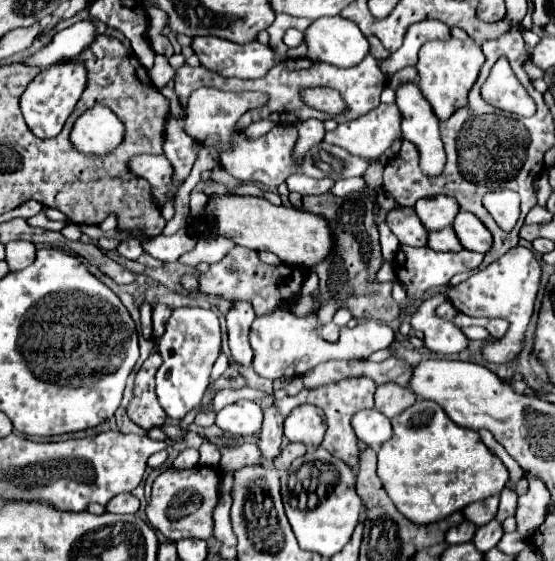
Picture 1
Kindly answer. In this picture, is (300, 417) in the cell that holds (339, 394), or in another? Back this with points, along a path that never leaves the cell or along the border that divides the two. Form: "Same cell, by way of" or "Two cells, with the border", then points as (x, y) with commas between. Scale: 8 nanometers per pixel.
Two cells, with the border (284, 416), (289, 415), (295, 408), (303, 404), (318, 406), (324, 412), (324, 419), (326, 419), (328, 426), (321, 445)

